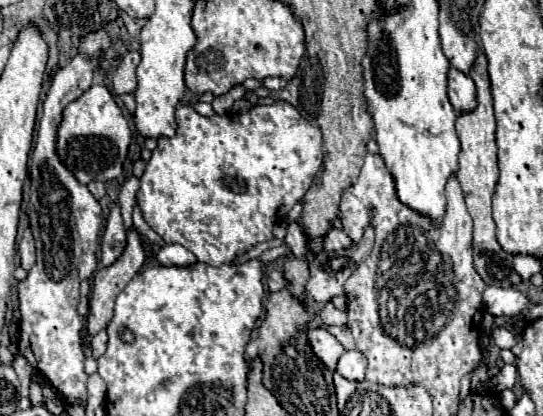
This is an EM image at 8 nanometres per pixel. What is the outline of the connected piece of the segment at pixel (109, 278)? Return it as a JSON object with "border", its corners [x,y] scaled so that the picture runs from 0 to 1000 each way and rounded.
{"border":[[[250,546],[236,550],[236,584],[228,608],[199,642],[188,642],[173,656],[169,671],[169,709],[166,709],[166,752],[162,752],[162,800],[177,805],[195,791],[203,776],[210,724],[236,685],[236,675],[258,651],[269,608],[258,579],[258,560]]]}

